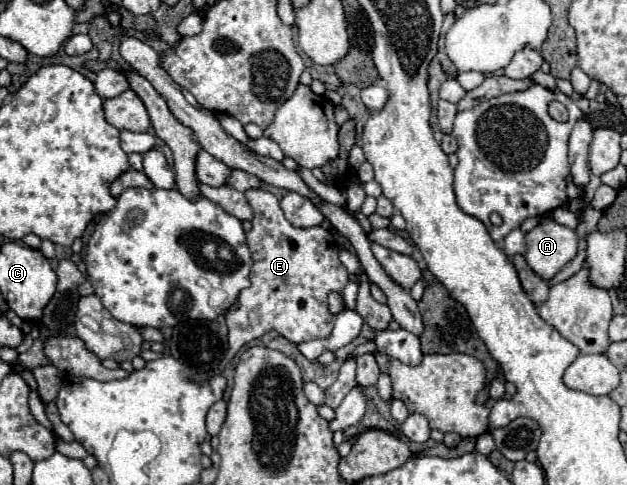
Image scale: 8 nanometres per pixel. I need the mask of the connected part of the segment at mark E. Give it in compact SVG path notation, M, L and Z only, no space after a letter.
M249 189L245 191L245 197L253 209L253 229L247 233L247 243L253 255L253 267L251 267L251 287L241 291L239 295L239 307L229 309L225 313L227 327L229 327L229 349L227 349L227 363L233 359L233 355L249 341L263 337L267 331L275 329L279 335L293 343L303 343L311 339L327 337L333 329L333 315L327 311L327 293L329 291L343 291L347 285L349 273L341 265L337 257L337 245L329 231L323 227L309 227L309 229L297 229L293 227L279 207L279 199L265 191L265 189Z

